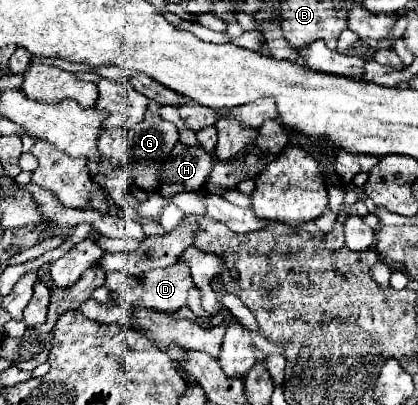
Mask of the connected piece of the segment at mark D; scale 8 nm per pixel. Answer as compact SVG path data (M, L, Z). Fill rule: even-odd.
M177 262L169 268L155 268L139 276L143 286L133 290L135 306L145 306L153 310L175 312L187 304L187 290L193 288L189 266Z

